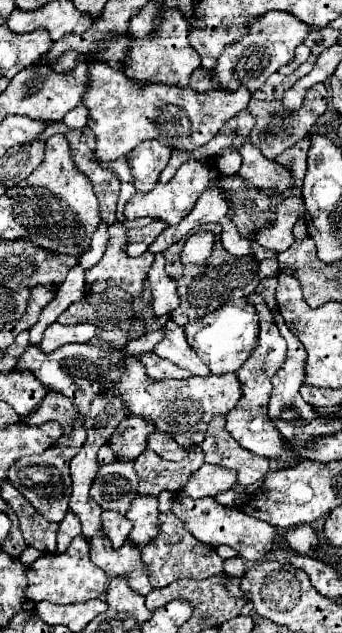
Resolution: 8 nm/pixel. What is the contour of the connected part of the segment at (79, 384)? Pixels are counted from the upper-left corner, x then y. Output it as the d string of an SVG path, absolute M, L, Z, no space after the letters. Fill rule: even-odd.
M73 343L59 347L53 353L43 353L39 347L31 345L19 357L17 369L31 371L45 387L49 387L49 391L69 397L83 417L89 415L89 405L99 393L111 393L113 397L119 397L129 415L139 415L149 423L155 423L155 429L173 435L179 447L199 445L205 437L209 419L215 415L227 415L241 399L241 385L237 383L235 373L153 381L139 359L125 355L123 349L115 349L105 343ZM123 361L125 367L121 369L119 363Z

